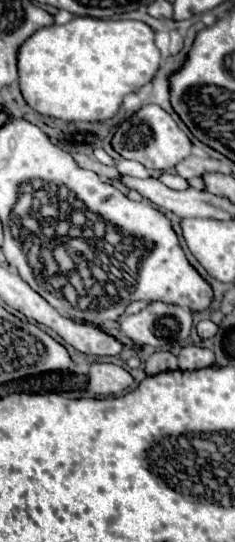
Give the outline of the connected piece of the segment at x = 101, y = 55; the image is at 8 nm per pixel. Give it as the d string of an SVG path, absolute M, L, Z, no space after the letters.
M74 17L66 25L38 29L18 49L18 83L24 101L38 111L62 121L106 121L116 115L122 97L148 83L162 61L154 45L154 31L142 21L112 21L94 17Z

